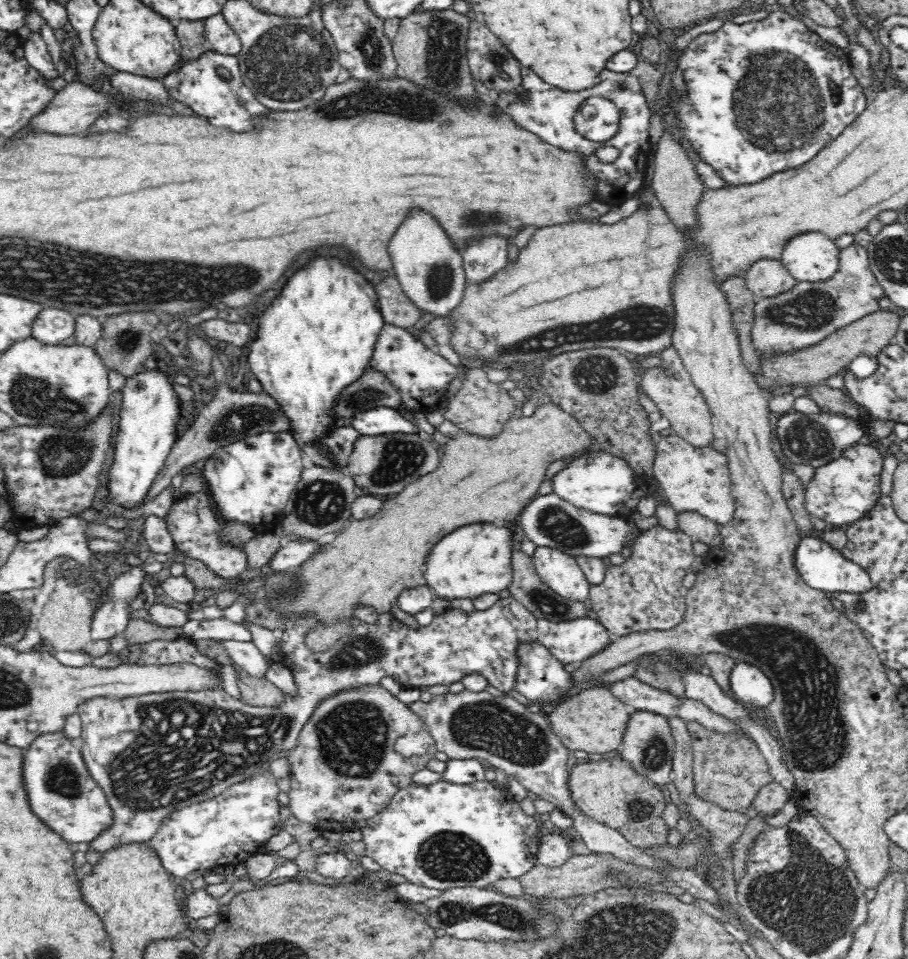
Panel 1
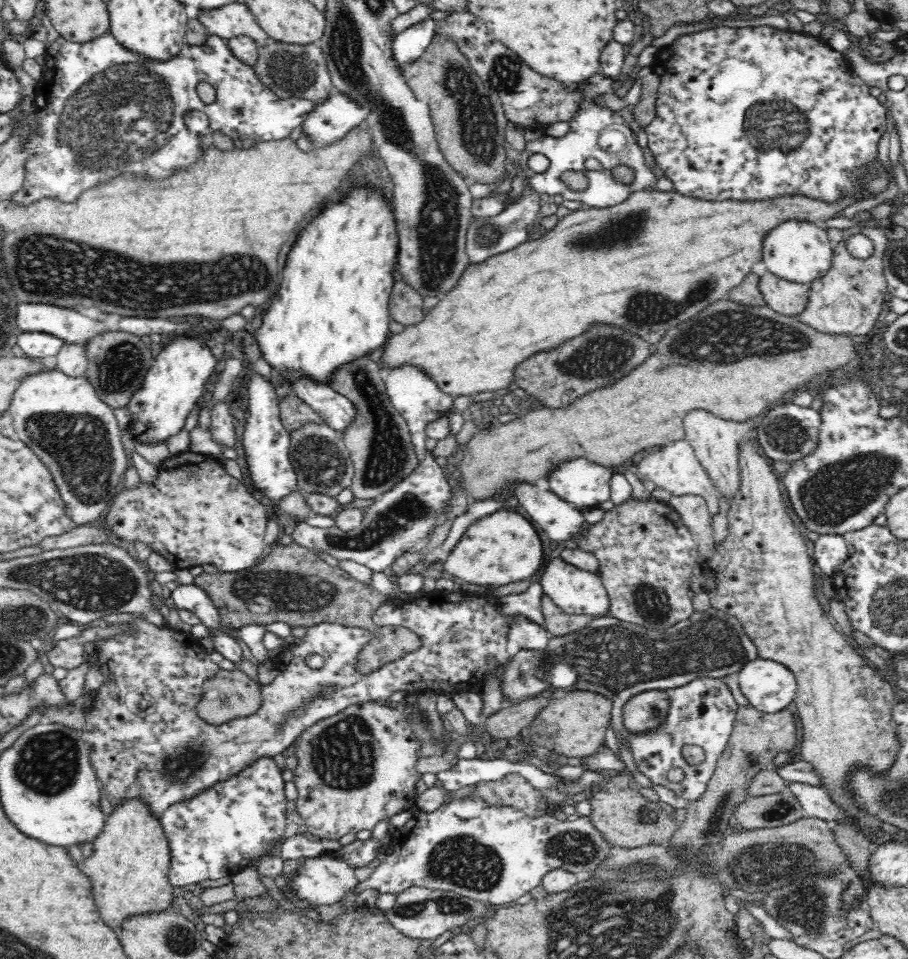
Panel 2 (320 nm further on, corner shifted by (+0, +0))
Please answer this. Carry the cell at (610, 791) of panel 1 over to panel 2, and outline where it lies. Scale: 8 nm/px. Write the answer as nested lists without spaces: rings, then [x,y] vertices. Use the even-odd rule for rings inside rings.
[[[619,773],[608,778],[600,790],[591,793],[592,812],[589,818],[603,837],[614,847],[627,849],[646,845],[662,845],[669,840],[677,828],[676,821],[655,802],[650,802],[638,790],[630,788],[630,776]]]

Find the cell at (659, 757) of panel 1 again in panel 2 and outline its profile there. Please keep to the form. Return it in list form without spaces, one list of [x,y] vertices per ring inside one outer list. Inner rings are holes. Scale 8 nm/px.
[[[664,690],[644,691],[623,706],[623,725],[630,732],[652,730],[666,718],[668,708],[669,696]]]

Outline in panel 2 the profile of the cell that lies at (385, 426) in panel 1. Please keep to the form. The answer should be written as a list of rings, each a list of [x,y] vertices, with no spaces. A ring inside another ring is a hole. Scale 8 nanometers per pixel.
[[[300,376],[296,380],[290,380],[290,388],[296,397],[320,415],[322,422],[341,433],[356,416],[354,404],[334,391],[328,383]]]

